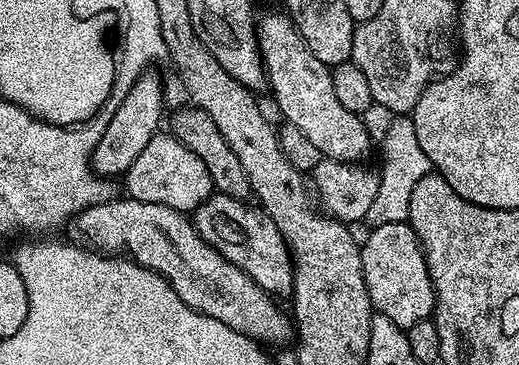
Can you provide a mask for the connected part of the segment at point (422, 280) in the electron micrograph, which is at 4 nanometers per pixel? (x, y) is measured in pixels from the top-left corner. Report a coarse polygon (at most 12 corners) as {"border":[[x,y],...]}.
{"border":[[410,222],[362,240],[371,306],[401,328],[432,318],[435,290]]}

